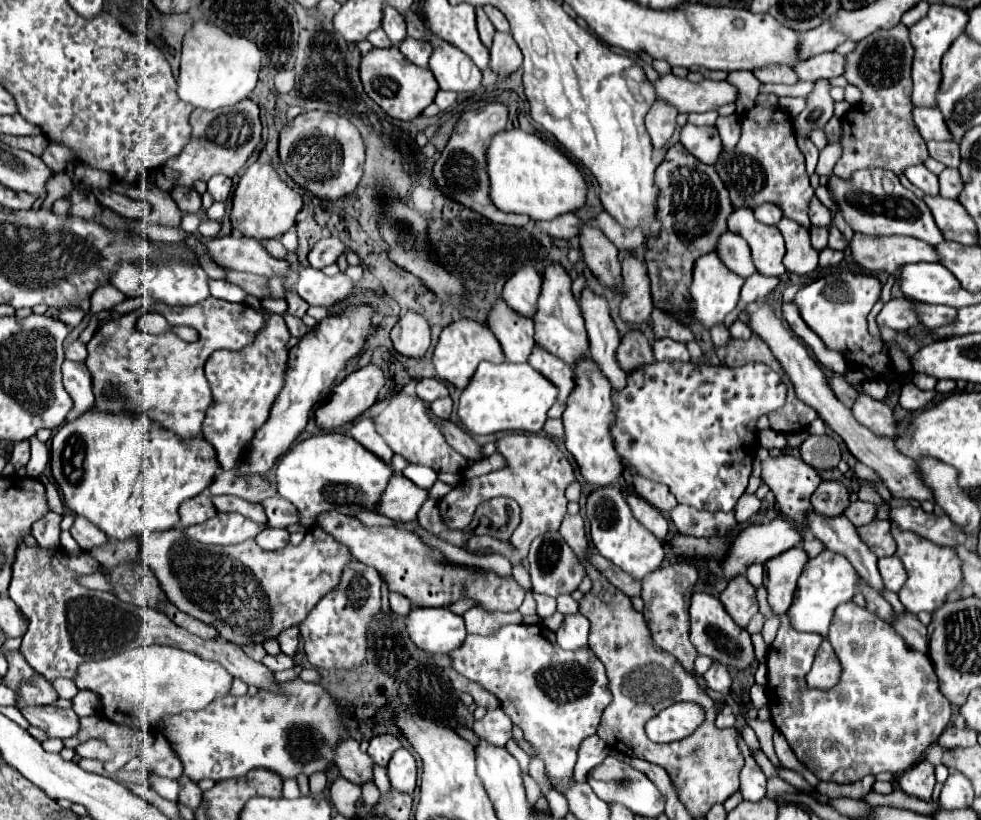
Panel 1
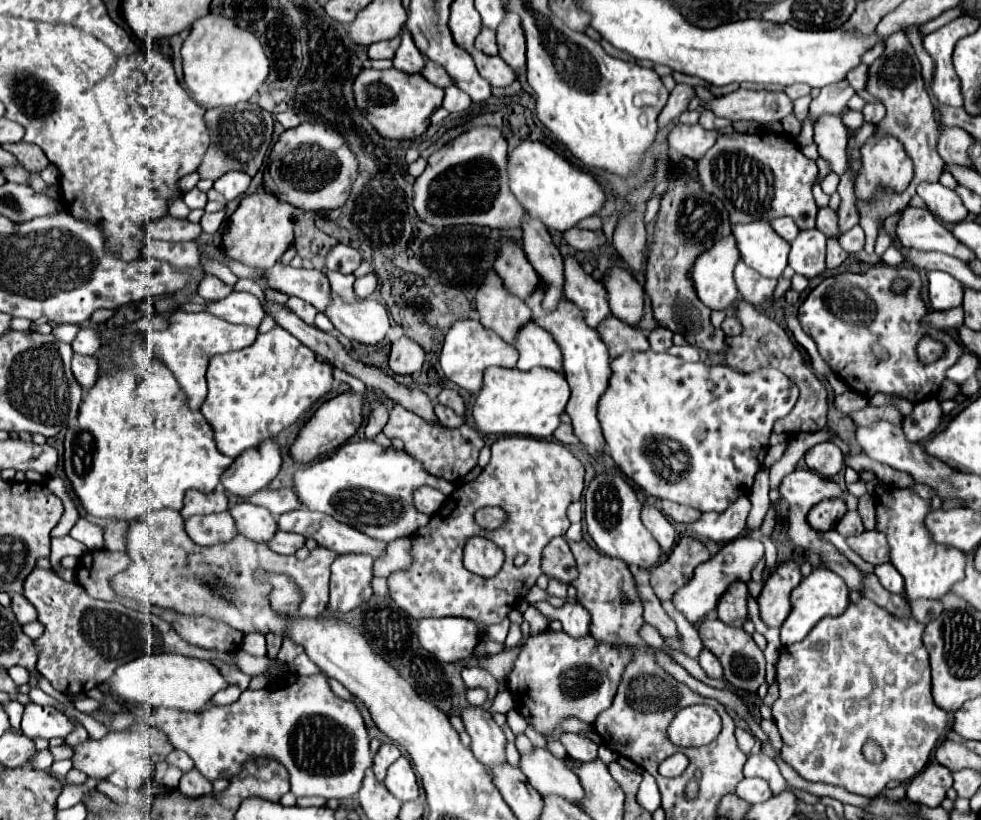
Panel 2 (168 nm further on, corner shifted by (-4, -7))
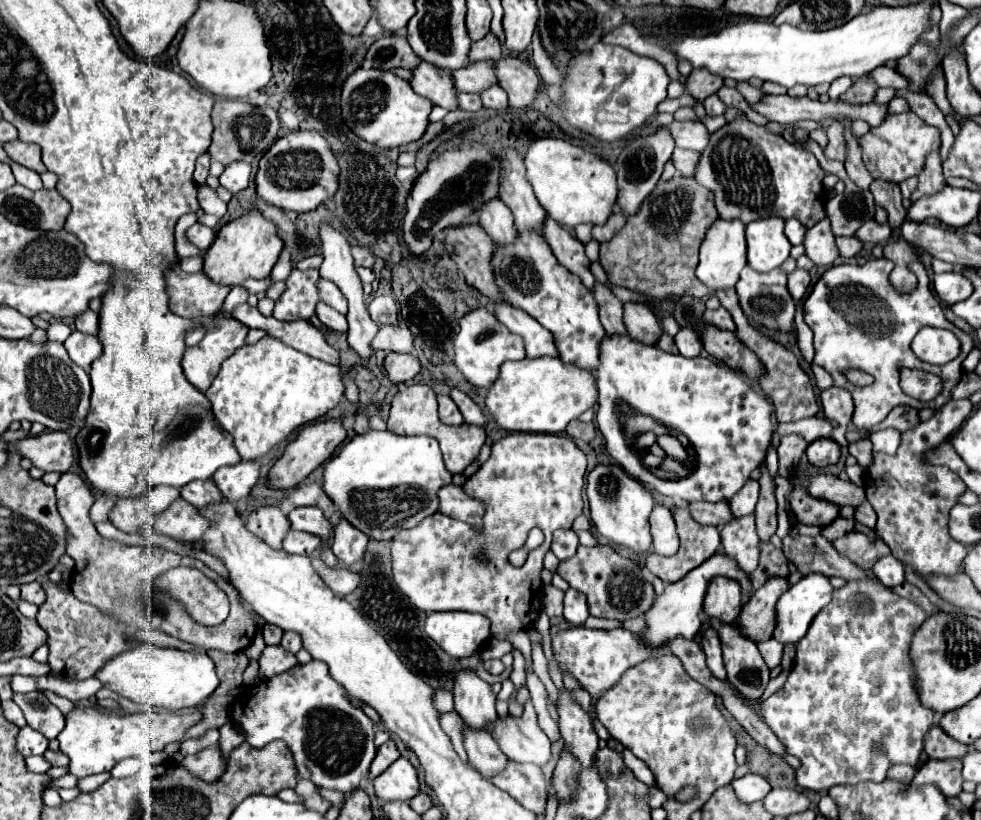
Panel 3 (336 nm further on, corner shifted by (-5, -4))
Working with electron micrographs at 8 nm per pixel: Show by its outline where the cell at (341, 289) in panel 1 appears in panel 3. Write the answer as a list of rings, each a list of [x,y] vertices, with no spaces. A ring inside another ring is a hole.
[[[380,326],[378,334],[374,336],[372,346],[374,350],[386,350],[386,352],[404,352],[404,354],[414,352],[414,340],[406,326],[402,328]]]

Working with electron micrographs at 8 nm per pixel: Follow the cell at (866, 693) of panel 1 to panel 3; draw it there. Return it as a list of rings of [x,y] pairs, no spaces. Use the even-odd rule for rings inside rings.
[[[866,576],[864,580],[846,582],[840,590],[836,590],[836,600],[832,604],[828,604],[828,608],[822,608],[816,614],[816,620],[812,620],[806,636],[798,644],[794,666],[792,666],[792,672],[790,672],[786,684],[778,692],[774,692],[770,698],[760,702],[762,720],[782,740],[782,744],[788,748],[788,754],[794,754],[802,762],[802,768],[796,772],[796,780],[802,788],[820,792],[820,790],[830,790],[836,784],[858,784],[858,782],[864,782],[864,780],[880,782],[880,780],[886,778],[886,770],[892,764],[910,764],[910,766],[918,764],[922,744],[924,744],[924,734],[930,730],[930,726],[934,726],[934,712],[920,704],[920,698],[918,698],[916,688],[914,688],[914,666],[912,666],[908,650],[910,650],[914,630],[924,620],[926,620],[926,614],[918,604],[910,602],[908,598],[902,598],[902,596],[894,594],[890,588],[886,588],[882,582],[878,582],[872,576]]]

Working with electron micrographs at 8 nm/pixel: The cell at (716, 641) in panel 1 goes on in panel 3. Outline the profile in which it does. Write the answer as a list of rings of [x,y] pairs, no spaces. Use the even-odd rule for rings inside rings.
[[[732,624],[718,628],[722,642],[722,658],[728,674],[728,684],[746,700],[758,700],[768,684],[768,666],[754,642],[746,640]]]

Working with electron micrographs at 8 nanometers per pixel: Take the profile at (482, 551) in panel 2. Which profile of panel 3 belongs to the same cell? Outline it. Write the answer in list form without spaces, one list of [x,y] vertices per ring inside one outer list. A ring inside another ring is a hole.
[[[444,486],[440,492],[440,512],[446,516],[452,516],[456,520],[468,522],[474,528],[482,526],[484,516],[484,502],[478,498],[472,498],[464,492],[462,486]]]

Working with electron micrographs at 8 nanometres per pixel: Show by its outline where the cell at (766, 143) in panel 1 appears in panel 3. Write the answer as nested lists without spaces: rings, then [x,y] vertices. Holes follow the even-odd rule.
[[[746,116],[728,122],[710,136],[694,178],[714,192],[716,210],[724,220],[738,218],[748,224],[752,220],[780,216],[784,220],[796,218],[806,228],[812,228],[826,216],[822,202],[824,170],[814,154],[796,148],[780,134],[750,122]]]

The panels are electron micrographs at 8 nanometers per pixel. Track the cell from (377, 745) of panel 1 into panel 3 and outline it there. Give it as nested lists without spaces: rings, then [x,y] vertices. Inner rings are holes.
[[[388,740],[386,744],[382,744],[380,748],[378,748],[378,752],[376,752],[376,758],[372,760],[372,764],[370,764],[370,772],[368,772],[368,776],[374,780],[376,776],[380,776],[394,760],[398,760],[400,758],[400,752],[398,752],[398,748],[396,748],[396,744],[392,742],[392,740]]]

